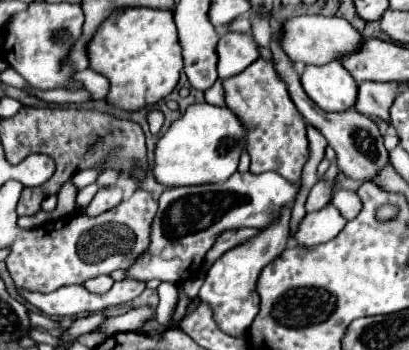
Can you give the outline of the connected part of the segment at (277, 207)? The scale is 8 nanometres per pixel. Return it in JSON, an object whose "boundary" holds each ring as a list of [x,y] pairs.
{"boundary":[[[233,173],[223,183],[173,187],[159,197],[159,207],[151,223],[151,241],[145,255],[125,269],[125,279],[169,281],[181,285],[197,275],[205,253],[213,247],[215,237],[227,229],[257,227],[265,229],[281,217],[285,205],[293,205],[301,183],[289,183],[279,173]]]}

